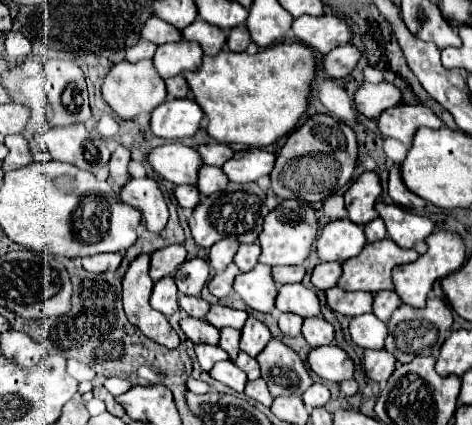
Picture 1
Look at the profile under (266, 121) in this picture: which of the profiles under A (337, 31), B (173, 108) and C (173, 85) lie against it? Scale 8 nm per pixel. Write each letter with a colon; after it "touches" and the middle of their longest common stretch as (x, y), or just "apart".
A: touches (302, 43)
B: touches (197, 105)
C: touches (187, 84)

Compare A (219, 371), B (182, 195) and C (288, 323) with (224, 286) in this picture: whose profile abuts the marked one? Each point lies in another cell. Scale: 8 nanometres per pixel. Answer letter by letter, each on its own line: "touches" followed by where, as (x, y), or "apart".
A: apart
B: apart
C: apart

